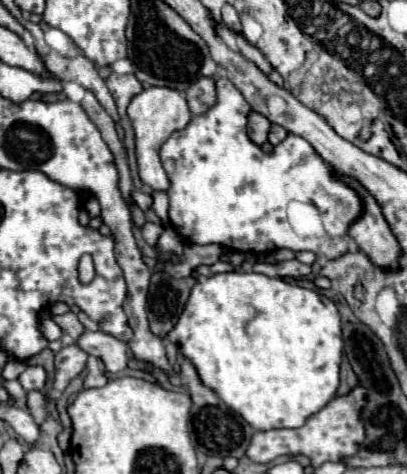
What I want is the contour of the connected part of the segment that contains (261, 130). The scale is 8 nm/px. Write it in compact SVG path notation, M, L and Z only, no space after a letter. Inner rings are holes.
M251 112L247 132L249 132L249 138L251 138L257 146L263 146L263 144L267 142L269 130L271 130L271 122L265 120L265 116L261 116L261 114L257 114L257 112Z

